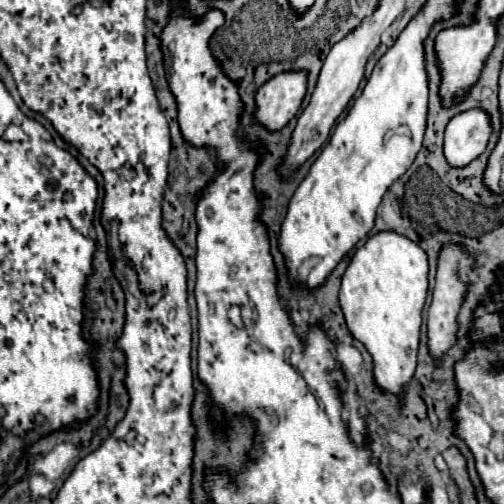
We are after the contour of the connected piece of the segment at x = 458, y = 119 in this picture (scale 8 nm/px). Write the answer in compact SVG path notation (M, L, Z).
M470 109L456 115L444 135L444 157L450 167L466 167L488 145L490 117L482 109Z

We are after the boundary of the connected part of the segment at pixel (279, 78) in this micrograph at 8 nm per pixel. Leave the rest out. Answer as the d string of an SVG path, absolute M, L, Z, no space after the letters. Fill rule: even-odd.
M280 73L256 93L256 123L266 131L280 131L298 113L306 95L306 75Z

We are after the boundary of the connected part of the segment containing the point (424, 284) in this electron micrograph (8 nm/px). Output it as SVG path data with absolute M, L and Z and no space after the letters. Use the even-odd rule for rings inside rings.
M394 231L372 235L352 257L340 287L346 325L374 361L374 383L404 403L404 387L416 371L422 307L428 293L428 255L408 237Z

